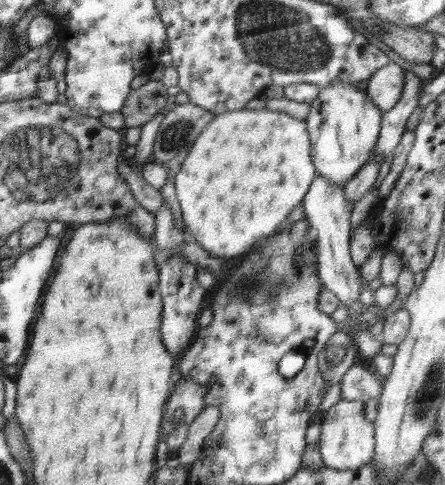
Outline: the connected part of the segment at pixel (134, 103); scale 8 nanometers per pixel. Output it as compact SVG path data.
M148 81L128 95L126 105L120 111L124 114L124 126L141 127L143 123L160 114L168 102L167 88L160 81Z

